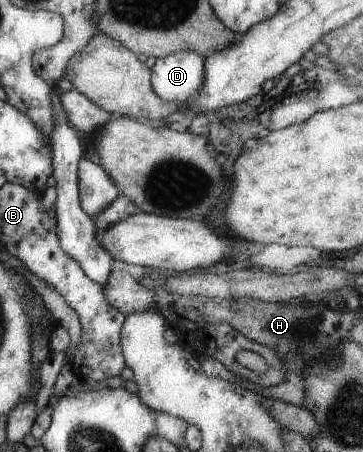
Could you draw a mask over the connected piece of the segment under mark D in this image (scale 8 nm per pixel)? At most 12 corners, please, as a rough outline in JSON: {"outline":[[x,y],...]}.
{"outline":[[192,50],[157,57],[151,86],[179,104],[204,83],[204,57]]}

